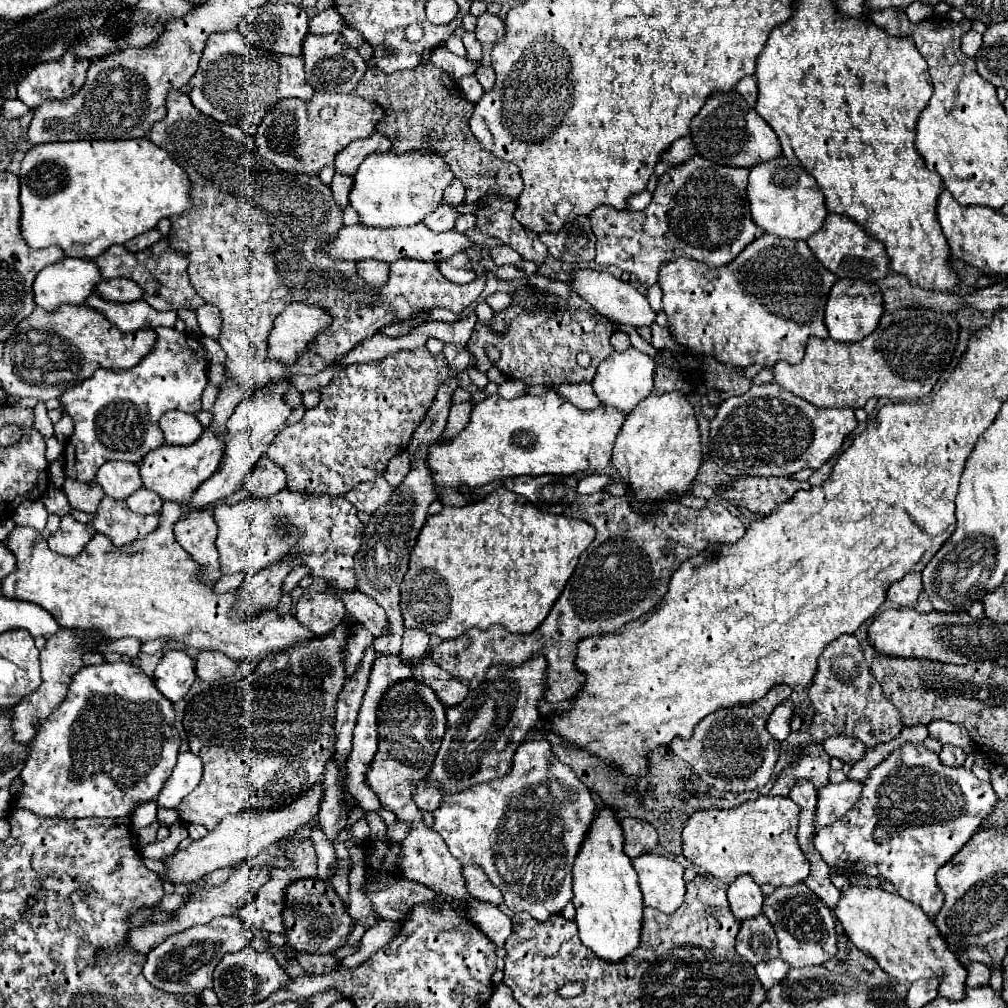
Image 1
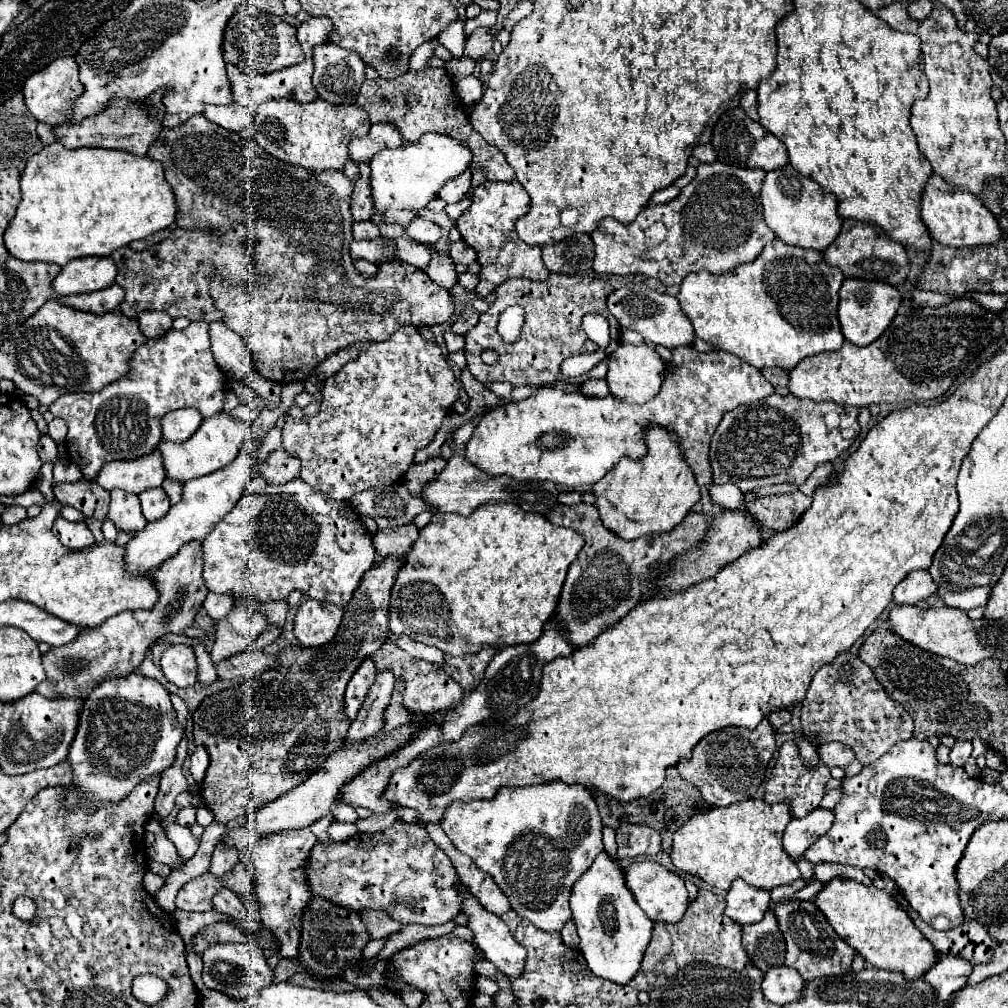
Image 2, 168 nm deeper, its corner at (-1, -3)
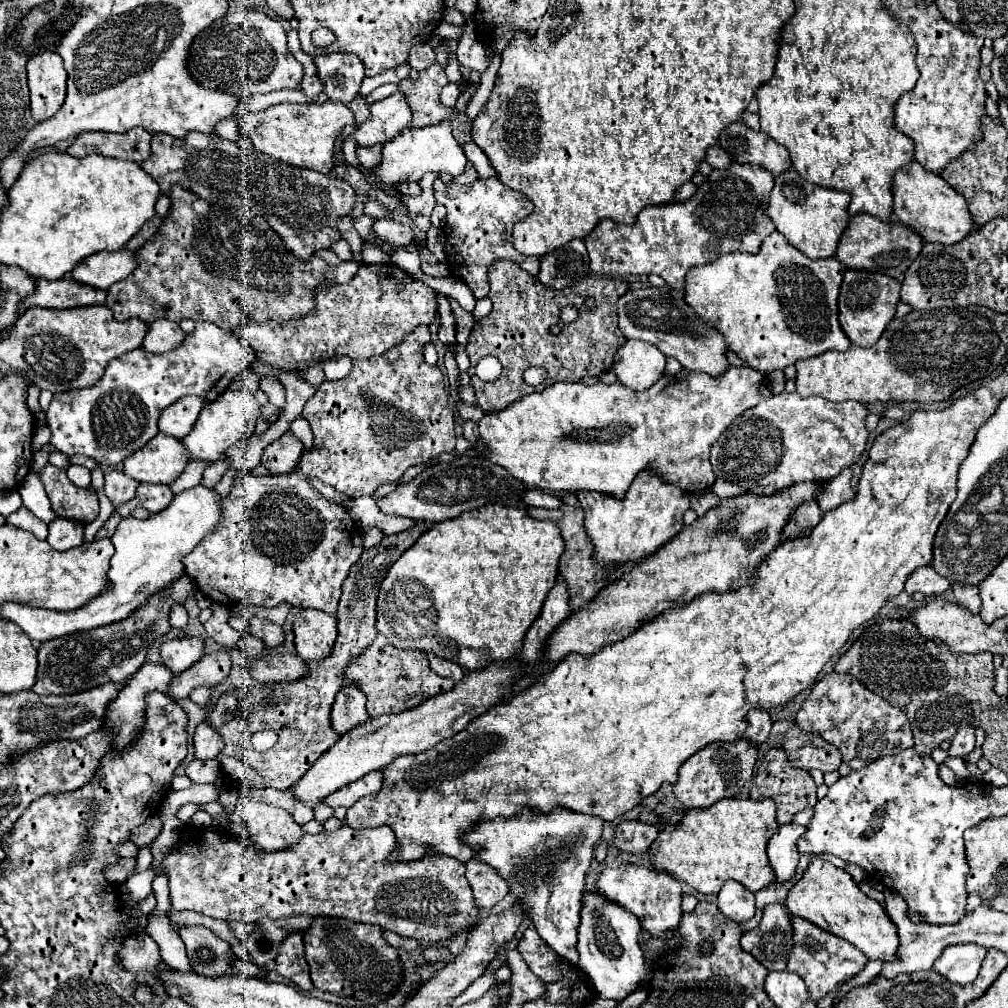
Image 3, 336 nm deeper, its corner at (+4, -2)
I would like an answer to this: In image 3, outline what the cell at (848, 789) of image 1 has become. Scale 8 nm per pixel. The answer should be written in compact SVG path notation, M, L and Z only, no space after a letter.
M790 822L790 824L782 824L770 838L768 860L780 882L790 880L794 876L798 858L800 858L796 844L798 844L798 838L802 838L806 834L806 830L808 830L806 826Z

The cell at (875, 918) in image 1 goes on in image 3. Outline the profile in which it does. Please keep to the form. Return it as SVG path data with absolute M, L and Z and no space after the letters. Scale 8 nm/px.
M814 860L806 868L802 880L796 882L788 892L786 906L794 916L802 916L812 924L818 924L826 932L860 948L868 960L894 962L898 958L896 956L896 950L900 944L898 930L894 922L888 918L882 904L868 898L846 870L836 868L830 862Z

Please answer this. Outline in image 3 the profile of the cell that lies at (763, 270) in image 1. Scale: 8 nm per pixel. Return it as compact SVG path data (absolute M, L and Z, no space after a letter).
M774 232L764 240L758 254L730 252L712 264L694 266L686 276L684 300L700 320L724 336L728 348L736 352L746 366L768 374L772 370L784 370L800 358L812 358L828 350L842 352L850 346L850 340L840 328L836 306L844 270L846 266L840 264L834 256L812 260L788 244L780 232Z

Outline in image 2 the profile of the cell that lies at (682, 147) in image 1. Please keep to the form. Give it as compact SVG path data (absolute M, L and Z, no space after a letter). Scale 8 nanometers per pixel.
M711 143L695 147L695 149L693 149L693 155L695 155L701 163L713 163L713 161L717 161L717 157L715 157L715 149L713 149Z

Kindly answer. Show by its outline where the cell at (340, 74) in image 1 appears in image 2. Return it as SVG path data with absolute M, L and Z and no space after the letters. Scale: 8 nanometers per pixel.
M323 43L313 47L313 85L321 99L329 103L351 105L365 81L365 63L353 51Z

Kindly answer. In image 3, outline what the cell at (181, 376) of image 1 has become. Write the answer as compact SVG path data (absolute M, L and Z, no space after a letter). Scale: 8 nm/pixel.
M200 320L196 322L196 328L192 334L186 334L180 346L176 346L170 352L164 354L152 354L144 348L136 348L132 352L126 352L106 366L106 372L98 384L74 392L62 392L54 394L50 408L46 412L48 428L52 430L52 444L64 452L64 454L82 454L88 458L94 458L96 462L104 466L116 466L126 456L134 454L142 446L146 446L148 440L152 440L158 434L158 416L164 408L180 400L182 396L198 396L204 404L216 400L222 392L226 392L230 380L244 372L248 364L256 360L254 350L250 346L244 346L234 332L224 332L212 322Z

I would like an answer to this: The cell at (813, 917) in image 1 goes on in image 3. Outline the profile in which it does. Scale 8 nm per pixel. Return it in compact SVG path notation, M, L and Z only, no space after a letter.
M790 916L790 922L792 922L792 928L794 928L794 948L788 956L786 966L788 966L790 972L798 974L806 982L808 994L814 1002L818 1002L828 992L832 992L840 982L852 978L868 962L866 956L862 956L862 952L858 952L858 948L838 940L830 932L818 928L816 924L812 924L808 920L802 920L798 916Z

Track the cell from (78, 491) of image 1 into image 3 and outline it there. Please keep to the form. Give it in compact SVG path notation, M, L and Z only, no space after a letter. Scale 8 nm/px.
M46 464L40 472L40 480L52 502L54 512L60 518L78 520L82 524L92 522L98 516L98 496L90 488L78 488L66 476L64 468Z

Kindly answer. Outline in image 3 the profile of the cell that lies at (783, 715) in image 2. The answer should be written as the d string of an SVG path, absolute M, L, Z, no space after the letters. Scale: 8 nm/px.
M754 710L750 712L750 716L746 716L750 720L750 726L746 728L746 732L742 734L742 738L754 742L754 744L762 744L768 740L770 728L772 728L772 720L770 714L766 710Z

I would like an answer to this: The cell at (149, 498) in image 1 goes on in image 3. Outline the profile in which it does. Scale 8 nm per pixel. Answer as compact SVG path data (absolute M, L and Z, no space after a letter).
M140 484L138 490L136 490L134 500L130 500L128 506L118 508L118 512L122 516L126 516L128 510L132 510L136 506L142 506L142 508L150 510L152 514L156 514L156 512L162 512L164 508L168 508L168 504L172 502L172 498L174 498L174 494L164 484Z

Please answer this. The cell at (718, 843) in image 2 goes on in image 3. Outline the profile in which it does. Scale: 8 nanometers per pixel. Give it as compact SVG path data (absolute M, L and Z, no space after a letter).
M720 800L706 810L688 810L680 822L664 828L650 846L650 862L656 870L684 880L702 894L718 894L726 880L736 880L750 892L758 892L776 880L766 856L766 844L776 830L774 800Z

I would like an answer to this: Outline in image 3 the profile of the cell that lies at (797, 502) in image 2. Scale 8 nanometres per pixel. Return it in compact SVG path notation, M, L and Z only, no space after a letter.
M808 500L808 502L802 502L794 514L788 518L782 534L784 538L794 538L798 536L800 532L812 528L816 524L816 520L822 520L822 510L820 506L814 502L814 500Z

